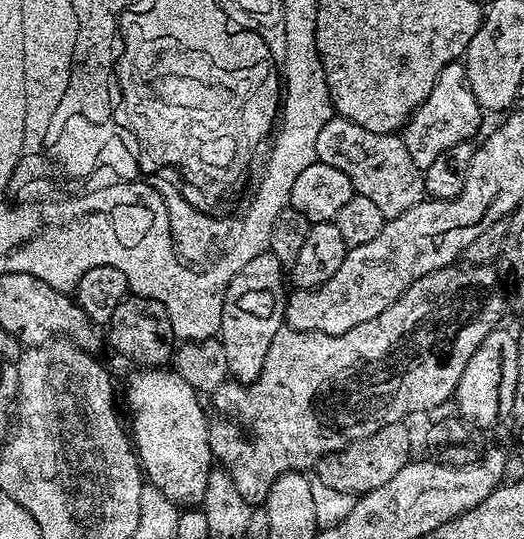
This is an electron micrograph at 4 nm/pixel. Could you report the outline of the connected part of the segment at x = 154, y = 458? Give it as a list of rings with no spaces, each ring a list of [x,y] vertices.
[[[141,368],[130,374],[125,400],[133,415],[131,440],[148,483],[163,490],[178,506],[200,505],[215,461],[209,445],[210,417],[197,401],[199,393],[176,370]]]

